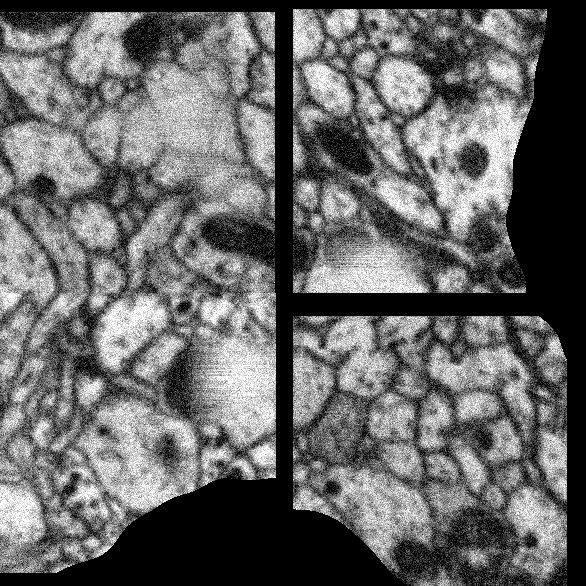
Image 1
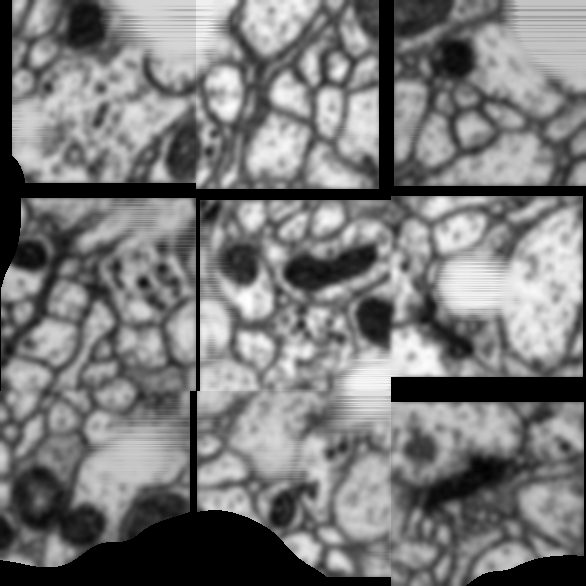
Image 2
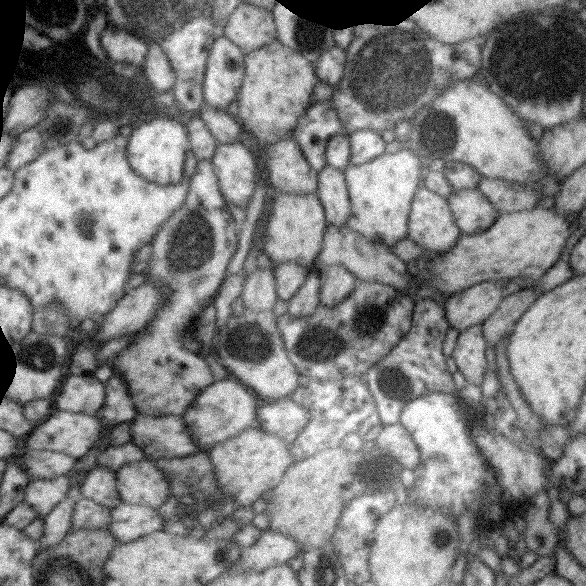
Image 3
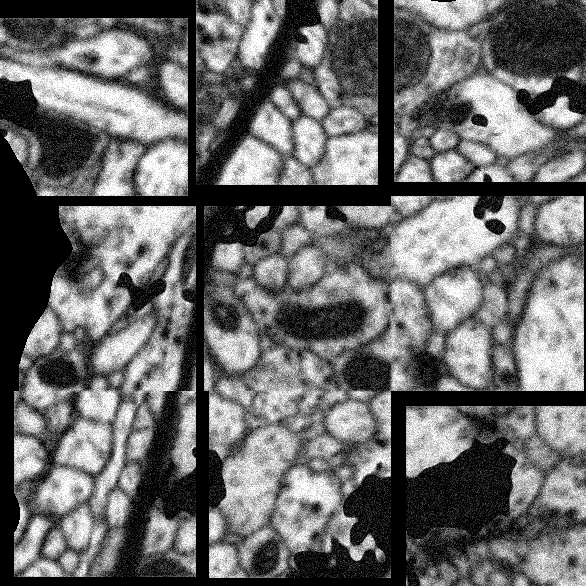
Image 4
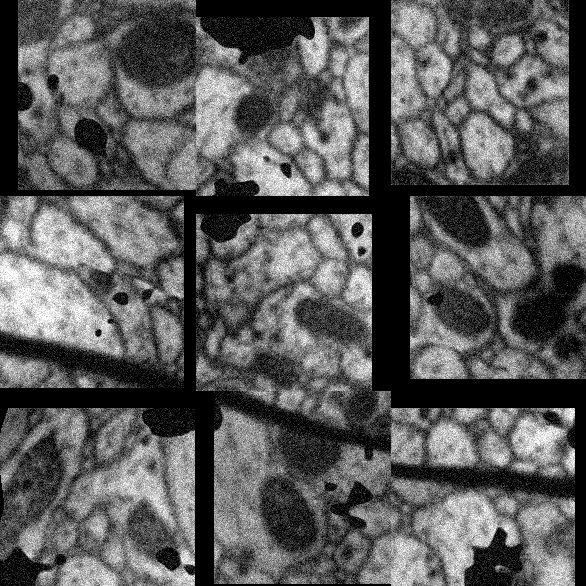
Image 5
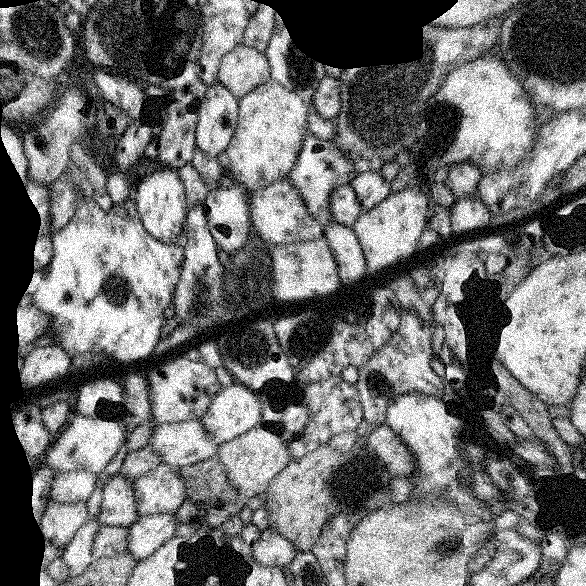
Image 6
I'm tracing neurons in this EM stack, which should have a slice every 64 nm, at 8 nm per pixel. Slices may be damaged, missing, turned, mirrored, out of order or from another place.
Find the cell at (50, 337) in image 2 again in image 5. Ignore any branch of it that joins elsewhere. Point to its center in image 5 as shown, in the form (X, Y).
(530, 437)

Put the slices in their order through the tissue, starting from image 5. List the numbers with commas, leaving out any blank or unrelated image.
5, 1, 6, 3, 2, 4

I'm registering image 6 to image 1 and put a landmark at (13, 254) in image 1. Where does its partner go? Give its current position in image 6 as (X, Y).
(535, 304)

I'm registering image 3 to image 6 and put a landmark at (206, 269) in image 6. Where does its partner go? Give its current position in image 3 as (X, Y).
(208, 212)

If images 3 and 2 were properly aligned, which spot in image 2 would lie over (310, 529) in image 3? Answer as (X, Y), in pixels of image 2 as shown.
(275, 453)

